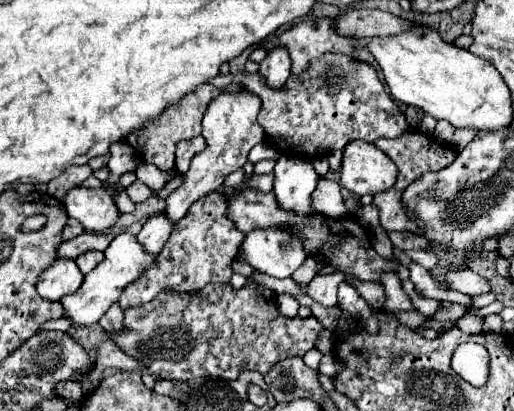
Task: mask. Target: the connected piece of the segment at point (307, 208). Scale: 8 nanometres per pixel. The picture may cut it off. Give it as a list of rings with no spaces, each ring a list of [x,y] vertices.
[[[282,155],[274,167],[274,195],[278,207],[302,217],[312,217],[312,193],[318,183],[318,175],[308,159]]]

